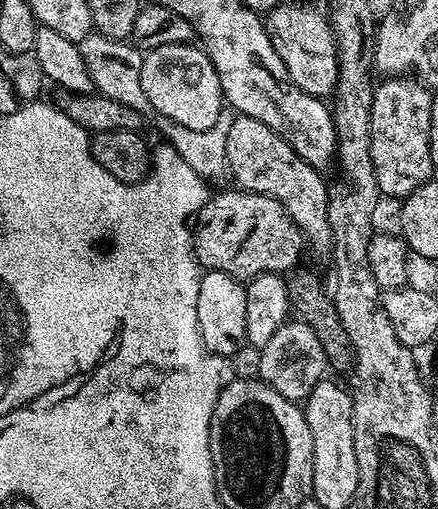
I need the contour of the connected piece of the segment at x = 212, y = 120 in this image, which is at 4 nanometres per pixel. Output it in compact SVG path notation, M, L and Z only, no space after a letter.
M183 42L147 51L140 64L140 83L153 111L183 127L205 131L213 127L223 113L224 101L218 72L214 72L214 64L199 45Z

